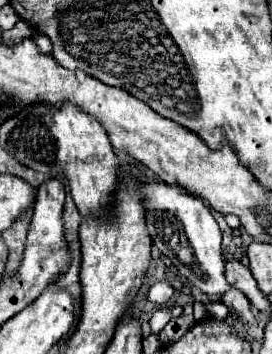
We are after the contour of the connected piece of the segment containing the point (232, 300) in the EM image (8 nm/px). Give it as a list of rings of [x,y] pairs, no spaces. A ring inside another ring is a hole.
[[[237,288],[227,290],[227,292],[223,294],[223,304],[225,304],[231,312],[235,312],[243,322],[247,322],[249,326],[255,324],[253,314],[251,314],[251,310],[249,310],[249,300],[245,298],[245,294],[243,294],[241,290],[237,290]]]

